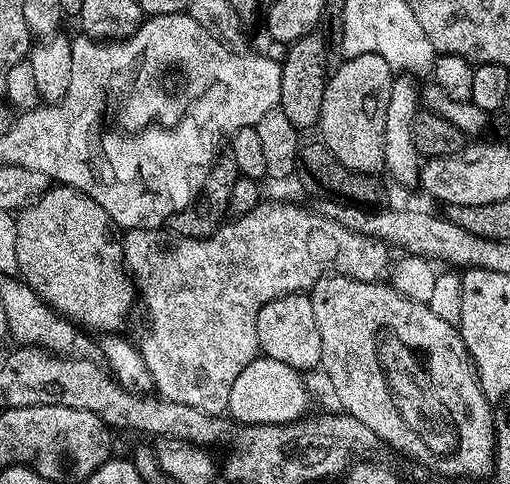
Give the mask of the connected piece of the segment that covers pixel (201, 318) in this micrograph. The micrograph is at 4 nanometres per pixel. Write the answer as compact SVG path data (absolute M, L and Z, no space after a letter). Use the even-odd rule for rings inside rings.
M271 200L268 204L267 201L261 202L253 210L249 210L249 214L228 219L219 225L219 229L212 236L207 236L203 240L179 238L174 241L176 244L162 244L159 241L159 235L158 231L150 228L132 228L122 237L124 265L137 289L138 299L141 304L143 300L143 308L147 311L147 333L137 340L137 347L143 353L145 366L148 367L149 374L152 376L154 391L162 399L181 402L185 406L193 406L212 414L223 414L228 411L233 382L260 355L256 324L257 314L261 306L265 306L265 302L273 298L281 298L285 294L309 290L322 276L330 272L336 276L348 276L354 280L378 281L382 277L379 275L387 268L387 252L389 253L388 245L381 240L368 238L362 232L355 232L354 229L347 228L341 222L325 218L317 210L311 209L310 212L309 209L302 208L299 204L282 204L279 200ZM151 291L156 292L155 300L151 297Z

